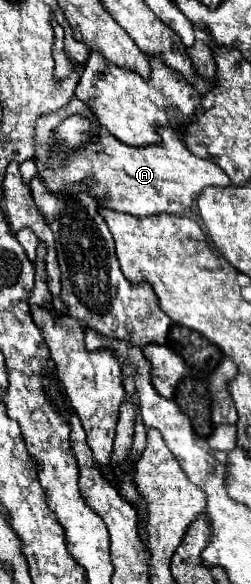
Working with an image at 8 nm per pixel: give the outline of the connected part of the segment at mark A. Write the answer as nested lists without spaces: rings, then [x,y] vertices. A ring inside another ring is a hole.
[[[72,97],[64,109],[54,111],[52,115],[42,115],[36,119],[36,169],[38,177],[42,179],[44,187],[48,187],[54,195],[76,195],[76,191],[88,191],[92,199],[108,209],[116,209],[120,213],[128,213],[134,217],[148,217],[158,213],[168,215],[184,215],[192,209],[196,197],[204,187],[228,187],[230,179],[212,163],[210,159],[200,159],[188,151],[180,133],[170,127],[160,127],[162,141],[152,147],[128,147],[120,143],[110,131],[100,127],[100,143],[92,147],[80,147],[80,151],[70,153],[68,157],[52,155],[52,127],[66,115],[88,115],[88,105],[82,103],[78,97]],[[90,179],[92,183],[86,185],[84,181]]]

